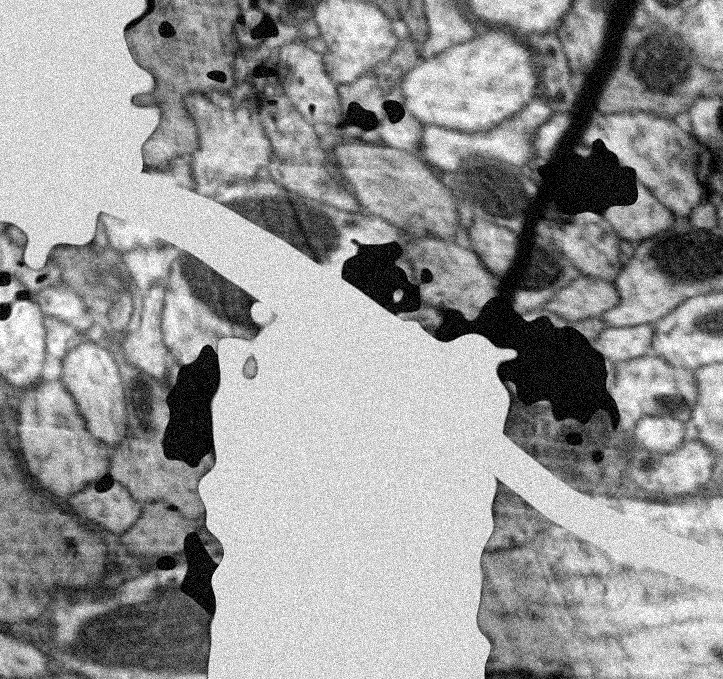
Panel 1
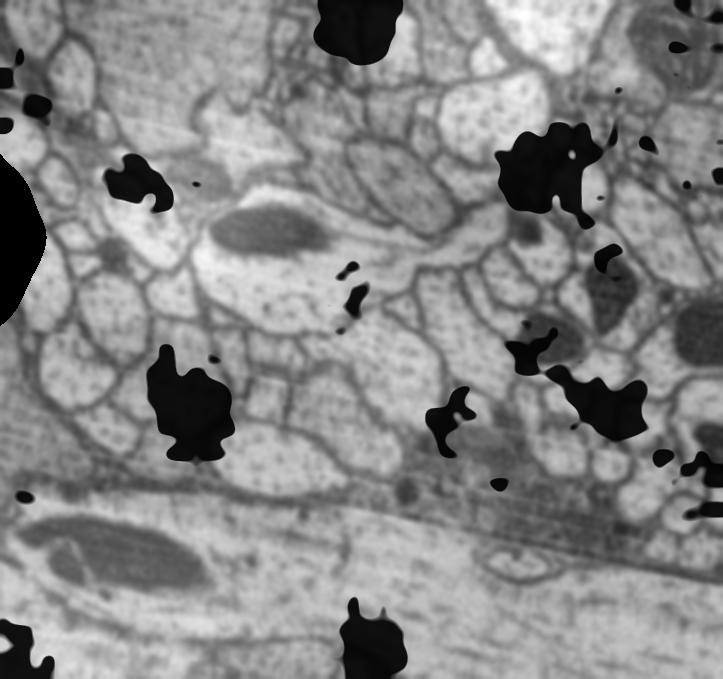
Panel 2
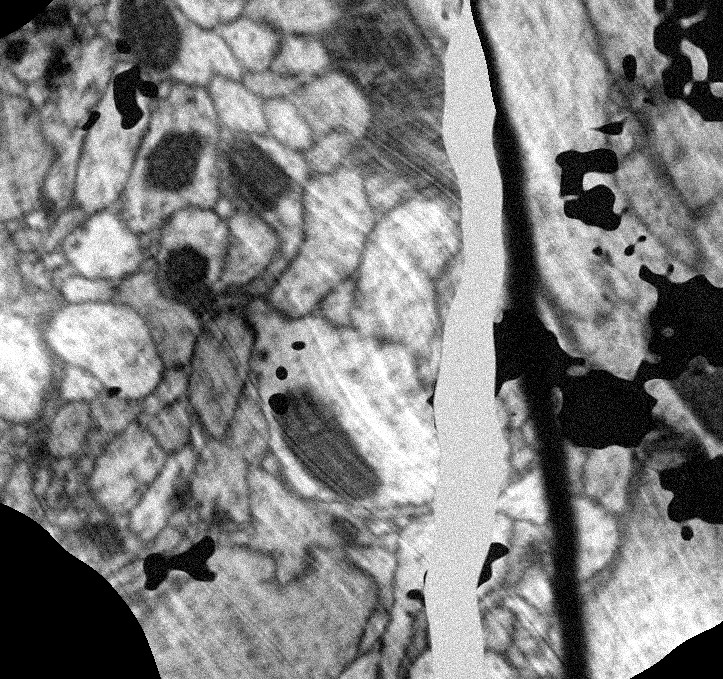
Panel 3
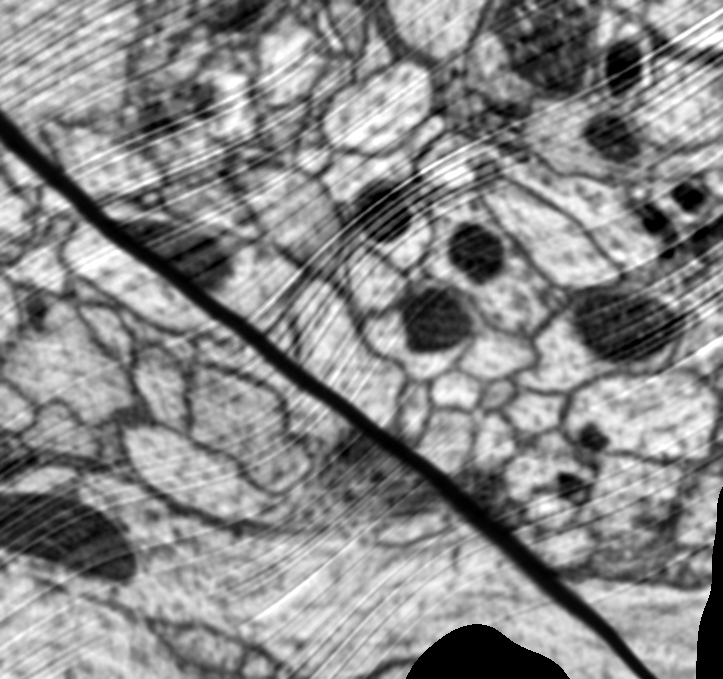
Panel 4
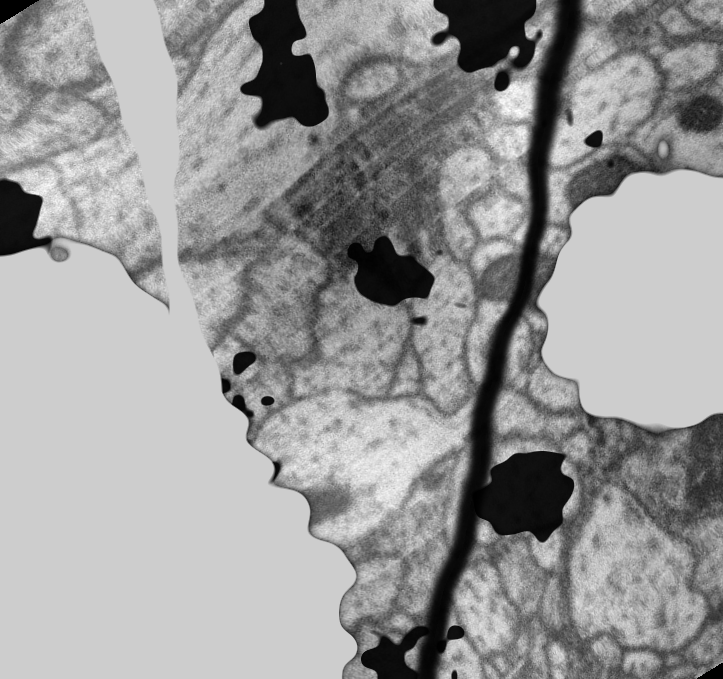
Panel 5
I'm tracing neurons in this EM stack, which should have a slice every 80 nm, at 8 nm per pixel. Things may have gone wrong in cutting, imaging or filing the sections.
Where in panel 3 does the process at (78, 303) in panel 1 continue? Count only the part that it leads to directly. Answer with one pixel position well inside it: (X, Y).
(537, 590)

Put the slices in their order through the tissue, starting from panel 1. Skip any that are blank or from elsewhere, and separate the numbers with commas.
1, 4, 3, 2, 5

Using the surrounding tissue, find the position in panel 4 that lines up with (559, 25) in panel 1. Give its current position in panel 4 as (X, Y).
(469, 46)

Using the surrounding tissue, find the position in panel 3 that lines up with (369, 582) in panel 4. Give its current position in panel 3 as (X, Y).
(519, 85)

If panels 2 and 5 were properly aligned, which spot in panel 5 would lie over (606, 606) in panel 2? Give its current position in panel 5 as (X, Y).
(436, 17)

